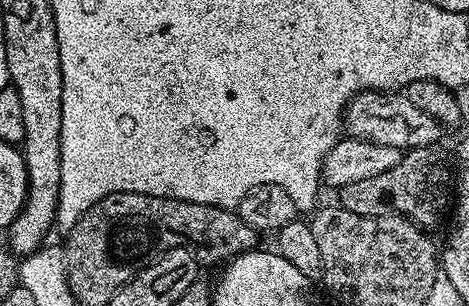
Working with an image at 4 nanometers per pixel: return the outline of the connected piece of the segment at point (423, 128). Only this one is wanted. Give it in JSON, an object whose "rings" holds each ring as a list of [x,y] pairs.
{"rings":[[[374,91],[359,93],[347,106],[345,130],[350,137],[373,144],[385,144],[400,152],[415,150],[418,146],[435,146],[441,133],[439,122],[431,116],[425,116],[421,108],[409,104],[402,93]]]}

